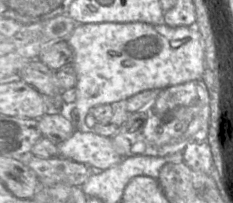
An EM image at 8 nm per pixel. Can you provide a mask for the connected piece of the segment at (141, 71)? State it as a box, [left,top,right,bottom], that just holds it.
[48,22,204,131]

